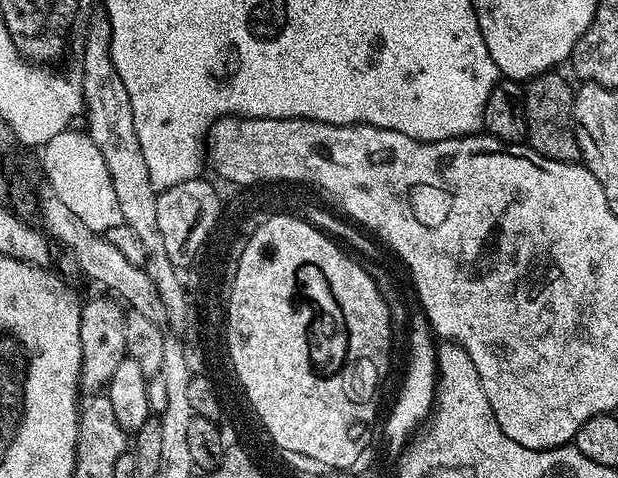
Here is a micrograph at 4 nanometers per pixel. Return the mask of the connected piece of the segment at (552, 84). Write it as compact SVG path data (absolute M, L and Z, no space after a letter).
M559 71L544 72L541 76L535 76L523 85L524 109L526 110L526 126L528 127L527 147L533 148L538 154L542 154L551 160L575 164L581 159L580 143L574 126L572 111L574 110L574 88L568 85L564 76L559 76Z

